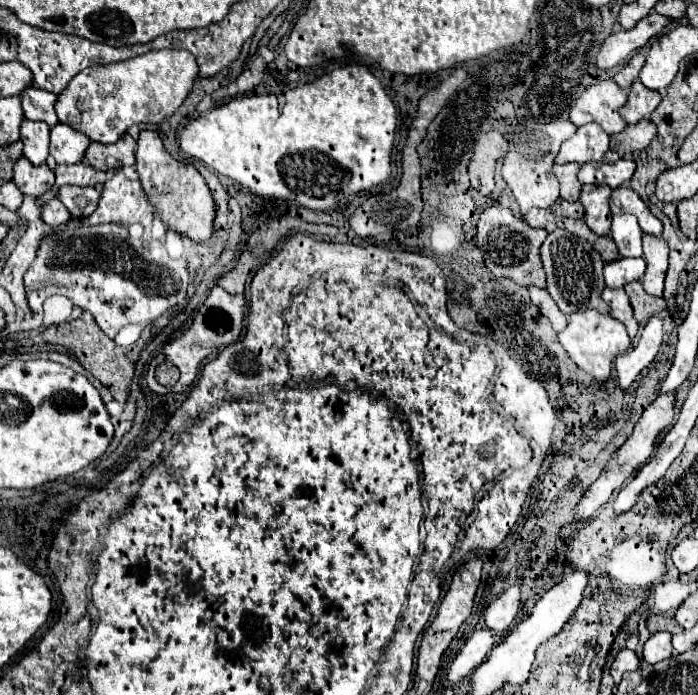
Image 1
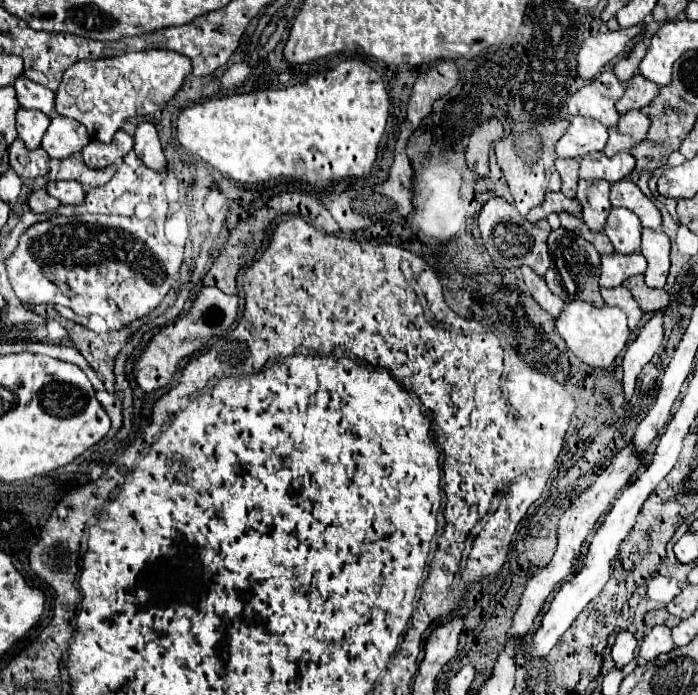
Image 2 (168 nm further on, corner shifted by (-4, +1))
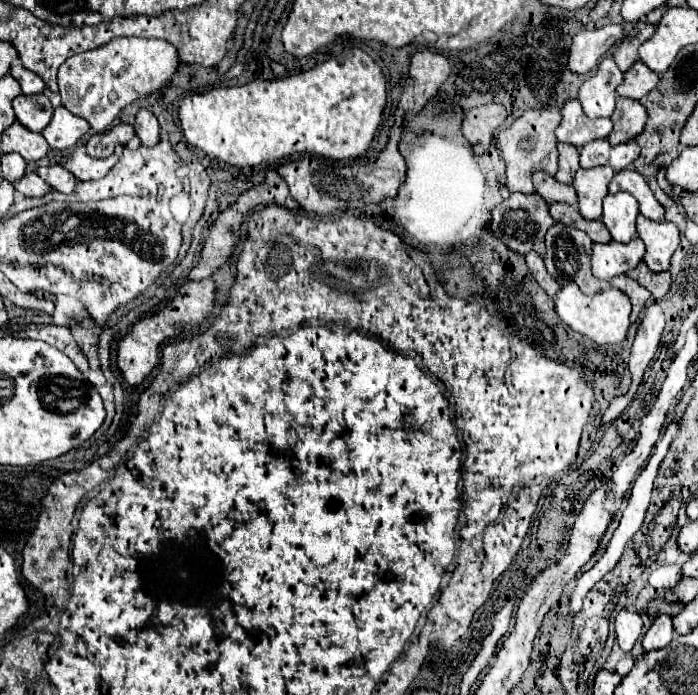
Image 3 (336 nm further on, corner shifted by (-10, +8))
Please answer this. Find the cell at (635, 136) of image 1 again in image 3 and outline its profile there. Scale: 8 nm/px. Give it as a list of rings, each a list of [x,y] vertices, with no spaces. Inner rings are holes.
[[[619,96],[617,108],[615,108],[611,120],[615,126],[611,130],[609,142],[613,146],[617,146],[627,140],[635,140],[643,132],[643,128],[647,124],[647,110],[641,102]]]

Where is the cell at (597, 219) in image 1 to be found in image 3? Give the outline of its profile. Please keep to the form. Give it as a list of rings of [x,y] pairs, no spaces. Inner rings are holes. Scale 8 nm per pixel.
[[[599,166],[591,170],[579,170],[575,174],[573,186],[579,196],[579,212],[587,220],[599,220],[601,218],[601,208],[603,208],[603,198],[607,196],[607,186],[611,178],[615,176],[613,168]]]

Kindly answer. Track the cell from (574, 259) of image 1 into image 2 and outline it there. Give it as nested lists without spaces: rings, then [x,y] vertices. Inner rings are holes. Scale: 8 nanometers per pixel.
[[[555,229],[551,231],[549,239],[547,239],[547,247],[549,247],[549,255],[551,255],[551,267],[545,273],[545,281],[547,287],[561,297],[565,303],[569,303],[571,299],[583,299],[593,303],[595,307],[603,307],[603,299],[599,295],[599,253],[597,249],[581,239],[579,235],[573,235],[571,231],[565,229]]]

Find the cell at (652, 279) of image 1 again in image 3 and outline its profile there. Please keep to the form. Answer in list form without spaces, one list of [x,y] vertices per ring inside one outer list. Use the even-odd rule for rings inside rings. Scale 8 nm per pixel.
[[[645,216],[637,218],[637,232],[639,238],[645,242],[645,264],[651,272],[665,272],[669,270],[669,260],[679,246],[679,230],[675,224],[659,220],[647,220]]]

